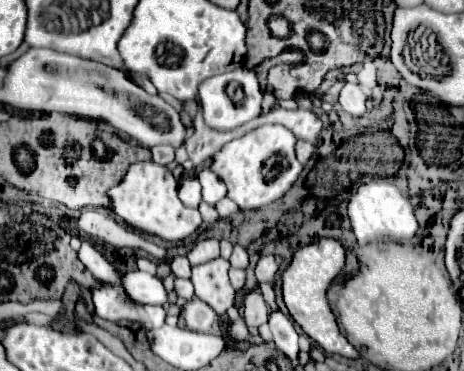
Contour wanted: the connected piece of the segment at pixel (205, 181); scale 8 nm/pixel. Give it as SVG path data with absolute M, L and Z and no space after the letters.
M204 168L198 174L198 180L202 184L202 200L208 204L218 204L226 196L226 184L210 168Z

